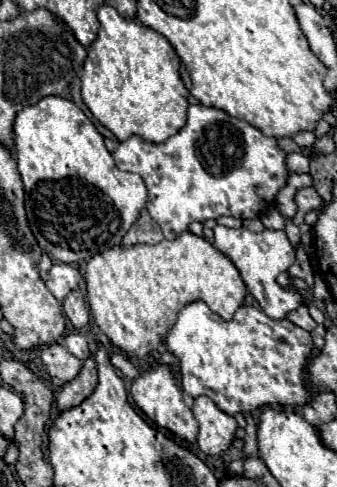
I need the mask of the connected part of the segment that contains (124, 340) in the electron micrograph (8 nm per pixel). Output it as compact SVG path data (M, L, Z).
M184 231L180 237L172 241L160 241L158 245L116 245L116 249L104 249L104 253L96 253L88 261L86 275L88 281L88 303L90 311L100 327L102 333L110 337L110 341L120 347L130 357L146 357L148 353L156 351L160 343L166 339L168 331L174 327L180 309L192 301L204 301L214 313L222 319L232 319L236 309L244 305L246 299L246 285L236 269L236 265L218 251L210 241L198 237L190 231Z

